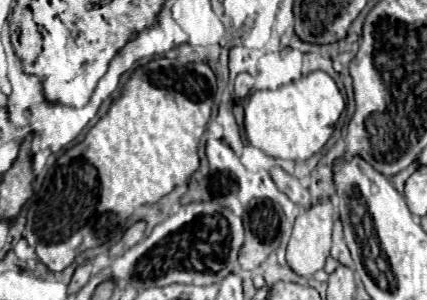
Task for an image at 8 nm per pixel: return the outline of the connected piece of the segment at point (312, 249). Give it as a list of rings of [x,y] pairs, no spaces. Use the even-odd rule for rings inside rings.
[[[331,202],[315,204],[297,216],[291,240],[287,244],[287,266],[307,280],[313,278],[313,274],[325,266],[329,256],[331,230]]]

